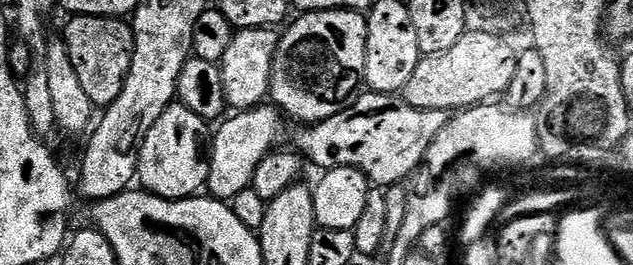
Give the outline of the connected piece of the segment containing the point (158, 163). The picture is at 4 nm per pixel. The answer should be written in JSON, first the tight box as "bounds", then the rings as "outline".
{"bounds":[137,103,209,201],"outline":[[[172,103],[153,123],[149,135],[139,152],[139,171],[137,181],[146,192],[170,201],[182,197],[196,196],[206,186],[207,166],[209,164],[209,125],[202,121],[189,107]]]}

